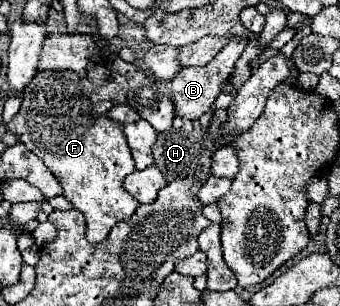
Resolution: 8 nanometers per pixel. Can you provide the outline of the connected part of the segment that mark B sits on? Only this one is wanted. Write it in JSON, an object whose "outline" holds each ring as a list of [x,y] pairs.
{"outline":[[[235,36],[209,64],[205,64],[205,66],[187,66],[179,74],[173,76],[173,80],[171,80],[171,100],[173,100],[175,116],[197,120],[199,116],[203,116],[209,110],[209,106],[219,96],[221,86],[233,74],[233,66],[237,62],[237,58],[241,56],[243,48],[247,46],[247,42],[249,40],[243,38],[243,36]]]}

